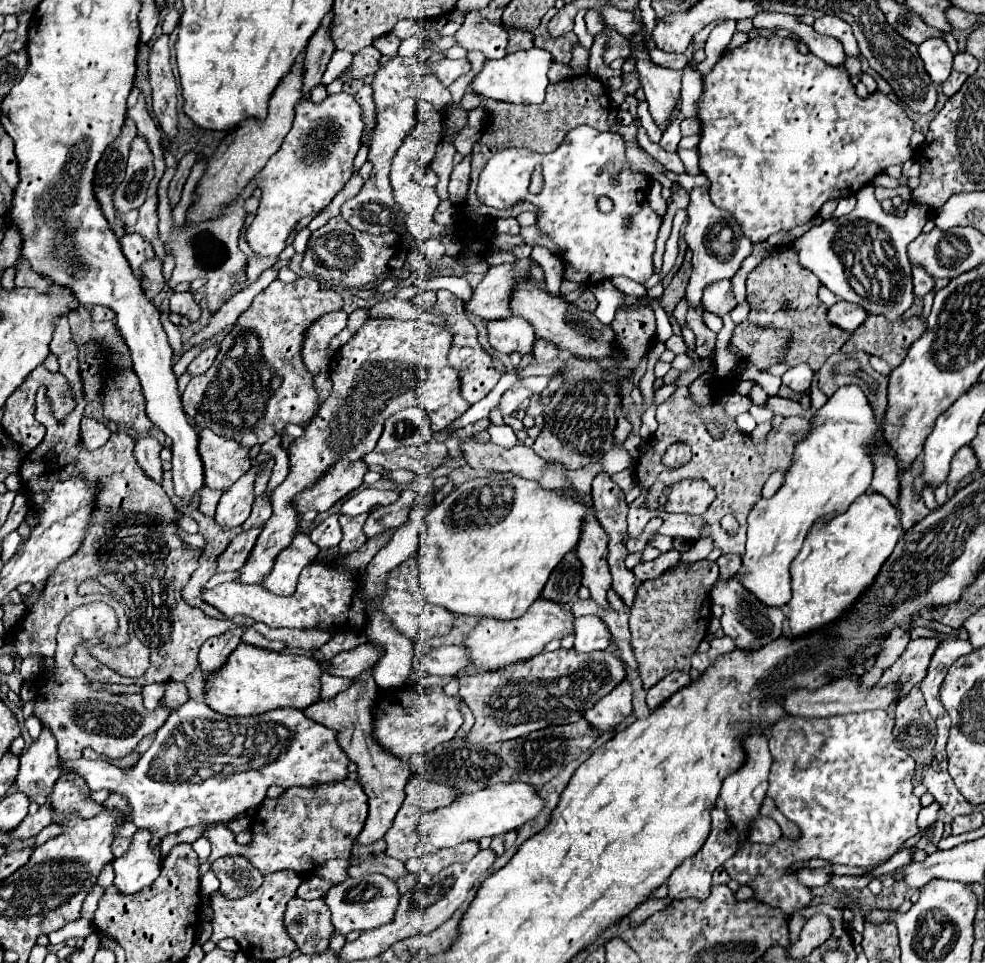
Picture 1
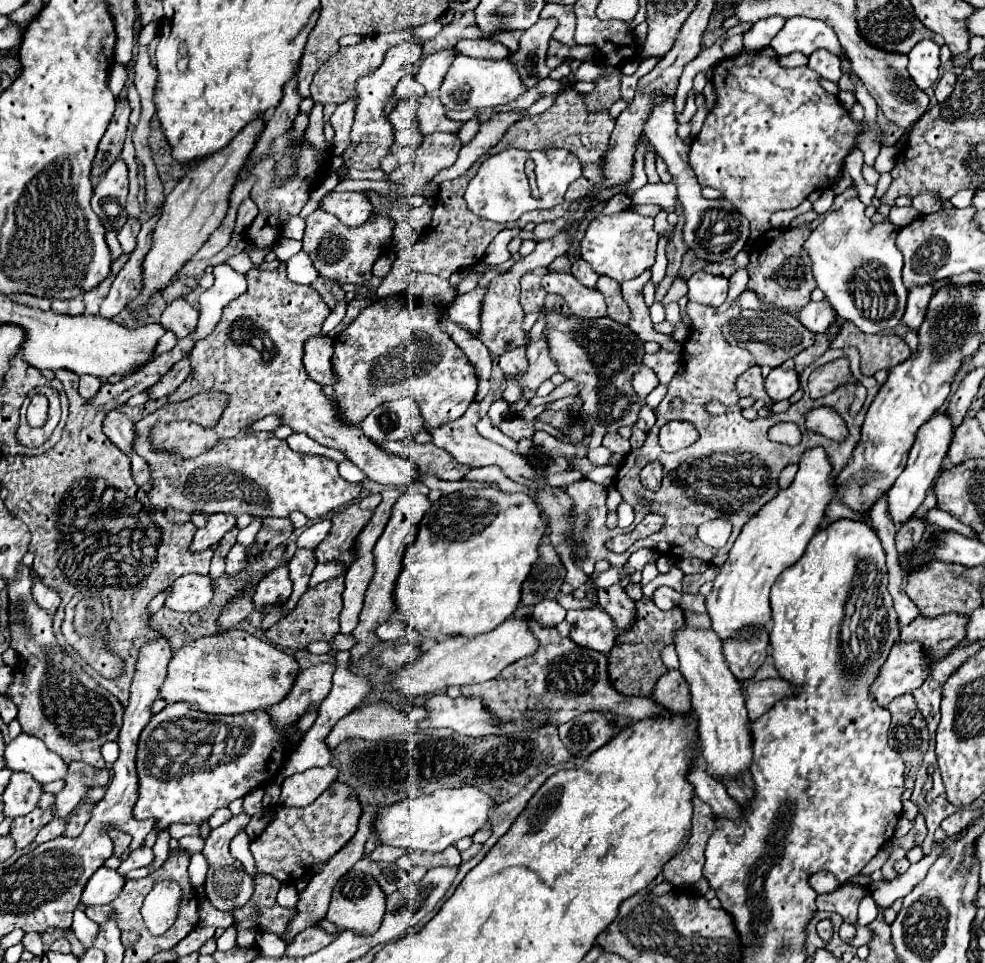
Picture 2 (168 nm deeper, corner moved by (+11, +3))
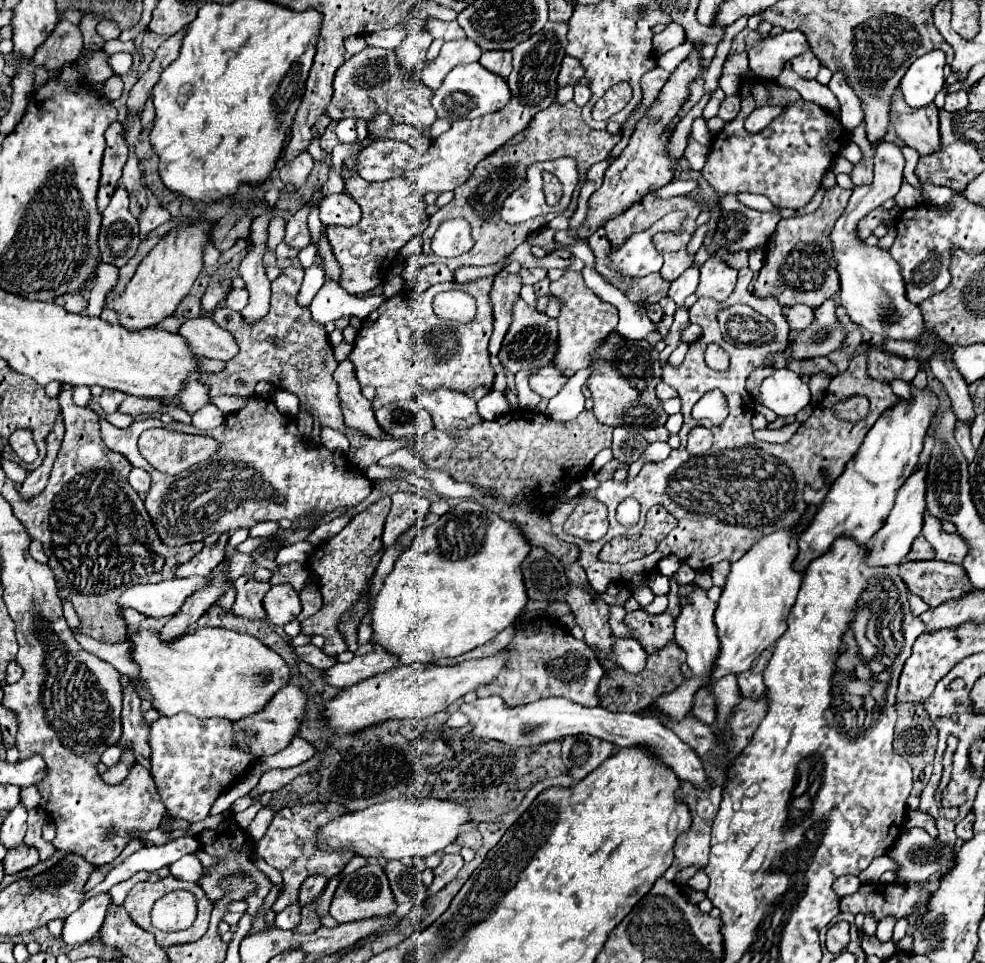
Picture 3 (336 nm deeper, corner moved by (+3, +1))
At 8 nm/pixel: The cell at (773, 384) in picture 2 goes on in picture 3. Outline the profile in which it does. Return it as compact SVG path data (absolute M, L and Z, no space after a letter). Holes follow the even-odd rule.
M780 369L762 381L756 401L778 417L788 417L810 403L810 389L794 371Z

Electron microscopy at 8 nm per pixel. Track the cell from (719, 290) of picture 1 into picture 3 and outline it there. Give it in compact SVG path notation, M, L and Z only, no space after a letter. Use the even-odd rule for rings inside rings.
M712 255L700 267L700 285L696 289L696 295L724 301L732 293L734 285L736 285L736 271L728 267L722 259Z

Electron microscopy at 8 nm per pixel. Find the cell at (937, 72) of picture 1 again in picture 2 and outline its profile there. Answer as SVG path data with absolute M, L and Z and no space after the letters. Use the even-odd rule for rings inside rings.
M932 39L918 41L908 53L908 73L920 89L928 89L938 79L940 47Z

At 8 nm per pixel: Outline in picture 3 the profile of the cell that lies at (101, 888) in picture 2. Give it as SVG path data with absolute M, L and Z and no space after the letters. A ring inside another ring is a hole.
M102 893L80 905L80 909L76 909L72 915L68 915L68 919L64 919L62 941L66 945L82 945L94 939L106 917L108 903L110 903L110 895Z

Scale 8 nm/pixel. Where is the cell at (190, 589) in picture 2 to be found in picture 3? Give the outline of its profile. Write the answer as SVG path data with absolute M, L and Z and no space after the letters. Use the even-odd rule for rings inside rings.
M172 577L160 583L132 585L118 597L118 605L136 609L138 613L146 617L166 617L176 613L180 605L200 585L204 585L204 581L208 579L206 577L188 577L188 579Z

